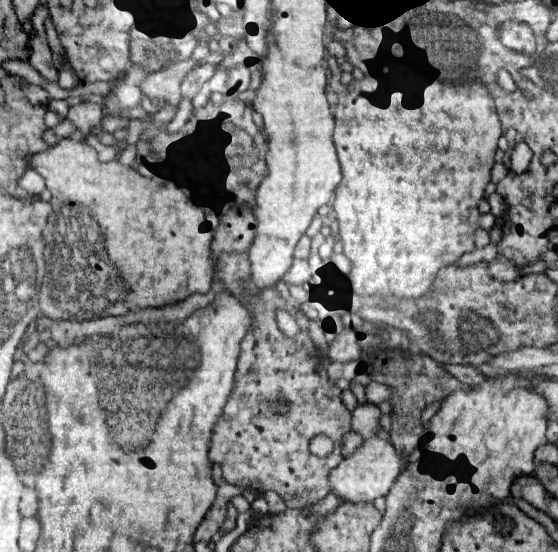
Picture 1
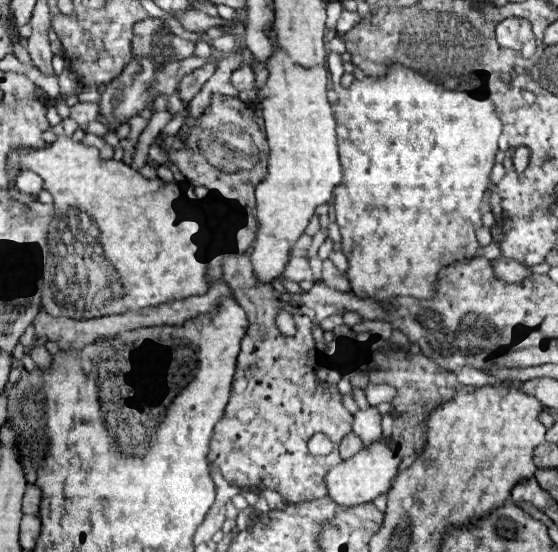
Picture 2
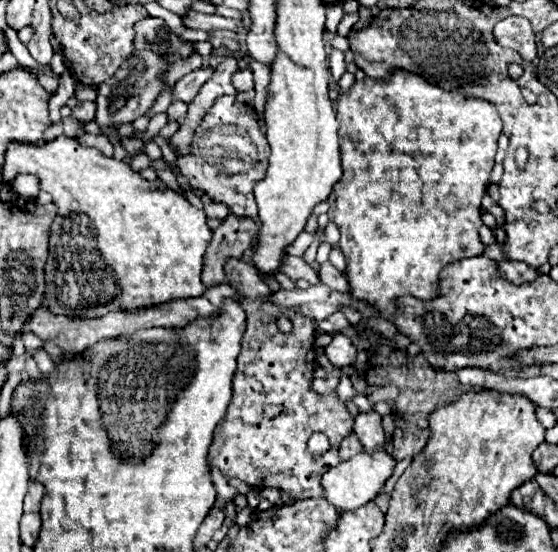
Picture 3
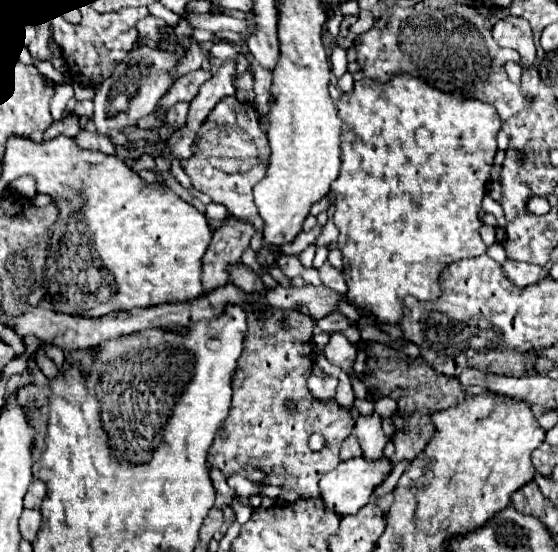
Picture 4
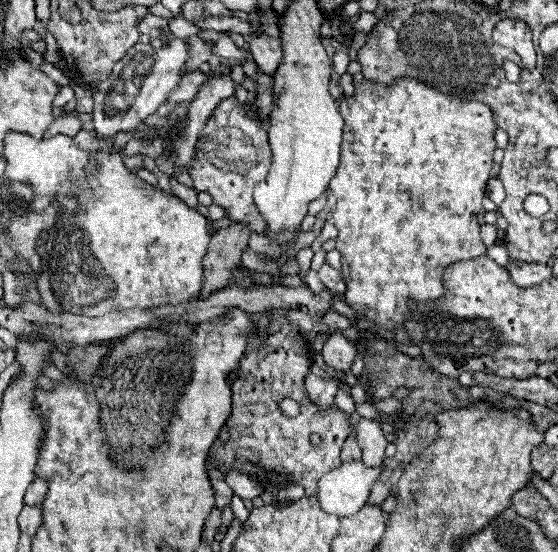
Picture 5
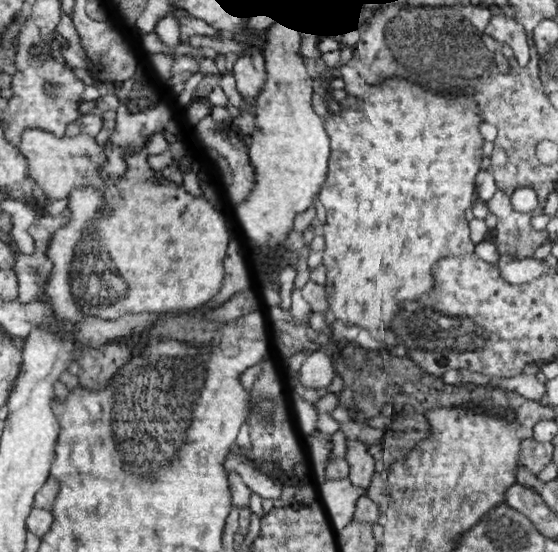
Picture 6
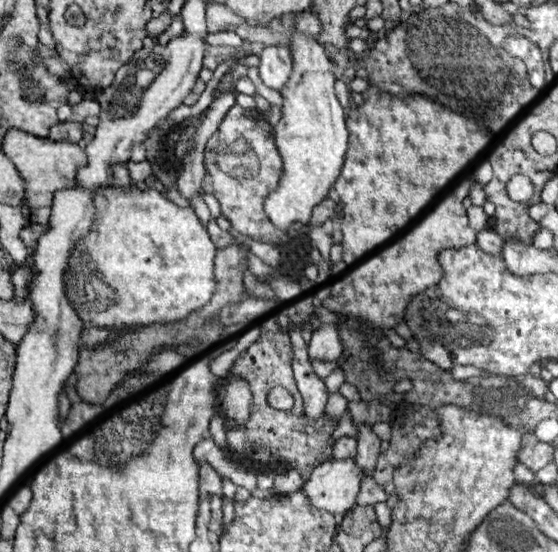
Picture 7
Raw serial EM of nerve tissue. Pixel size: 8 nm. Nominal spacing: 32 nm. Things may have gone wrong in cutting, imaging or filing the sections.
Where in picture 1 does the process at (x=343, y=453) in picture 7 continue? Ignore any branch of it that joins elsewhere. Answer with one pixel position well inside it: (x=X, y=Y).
(x=351, y=442)

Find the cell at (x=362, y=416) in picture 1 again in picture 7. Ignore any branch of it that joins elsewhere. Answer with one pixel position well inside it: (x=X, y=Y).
(x=368, y=445)

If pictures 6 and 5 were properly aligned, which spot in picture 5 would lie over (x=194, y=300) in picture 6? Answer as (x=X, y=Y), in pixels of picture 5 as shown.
(x=178, y=298)

